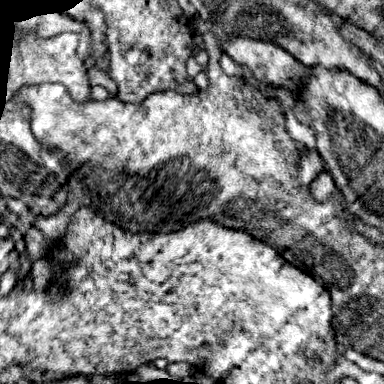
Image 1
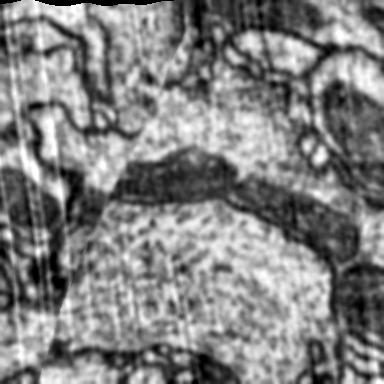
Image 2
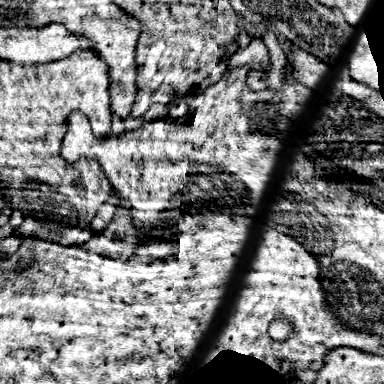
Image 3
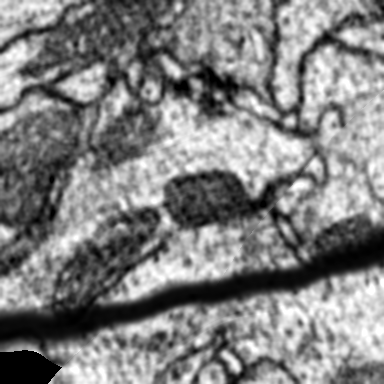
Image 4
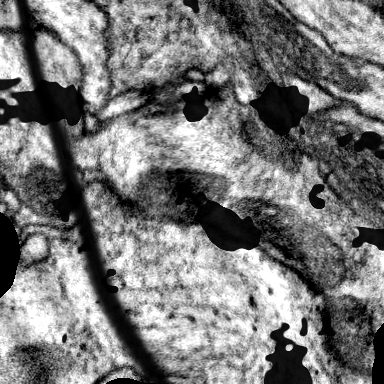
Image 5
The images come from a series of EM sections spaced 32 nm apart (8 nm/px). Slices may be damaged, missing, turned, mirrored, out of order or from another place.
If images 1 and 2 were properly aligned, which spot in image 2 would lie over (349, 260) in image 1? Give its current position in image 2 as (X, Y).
(353, 224)

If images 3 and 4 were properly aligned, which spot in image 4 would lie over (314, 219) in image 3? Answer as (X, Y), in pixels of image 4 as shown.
(70, 280)

